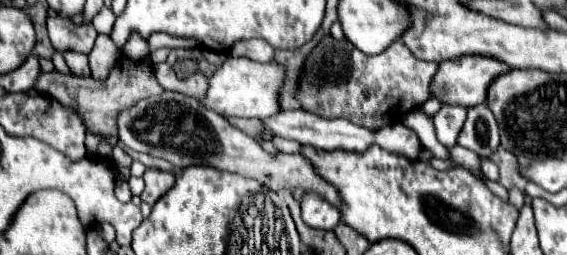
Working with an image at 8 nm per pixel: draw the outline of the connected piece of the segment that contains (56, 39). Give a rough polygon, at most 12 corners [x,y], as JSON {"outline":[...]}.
{"outline":[[47,18],[53,46],[59,52],[89,54],[97,32],[91,24]]}

